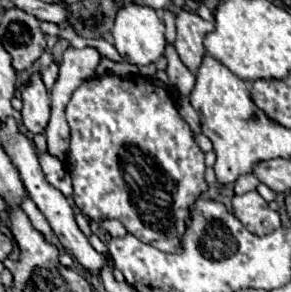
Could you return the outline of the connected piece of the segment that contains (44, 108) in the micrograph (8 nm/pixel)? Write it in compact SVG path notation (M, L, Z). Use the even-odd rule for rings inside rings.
M32 73L22 89L22 123L30 133L44 133L50 117L50 93L40 73Z

